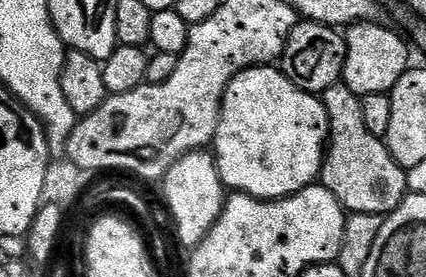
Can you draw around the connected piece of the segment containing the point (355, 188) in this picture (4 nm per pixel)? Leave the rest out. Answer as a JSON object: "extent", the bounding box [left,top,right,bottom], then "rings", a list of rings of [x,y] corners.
{"extent":[320,81,408,217],"rings":[[[345,81],[332,84],[320,98],[330,122],[330,137],[322,160],[321,186],[326,187],[347,212],[376,213],[383,217],[391,215],[408,194],[407,172],[392,157],[385,142],[368,133],[362,100],[348,89]]]}

